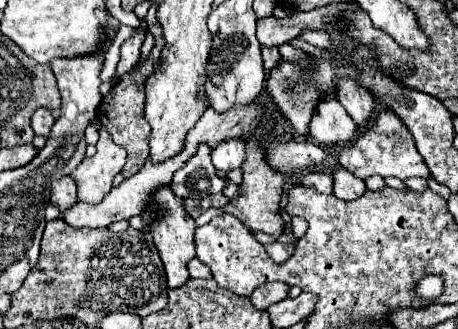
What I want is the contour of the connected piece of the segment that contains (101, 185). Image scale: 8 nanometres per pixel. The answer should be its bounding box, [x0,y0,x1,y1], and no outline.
[72,117,126,203]

